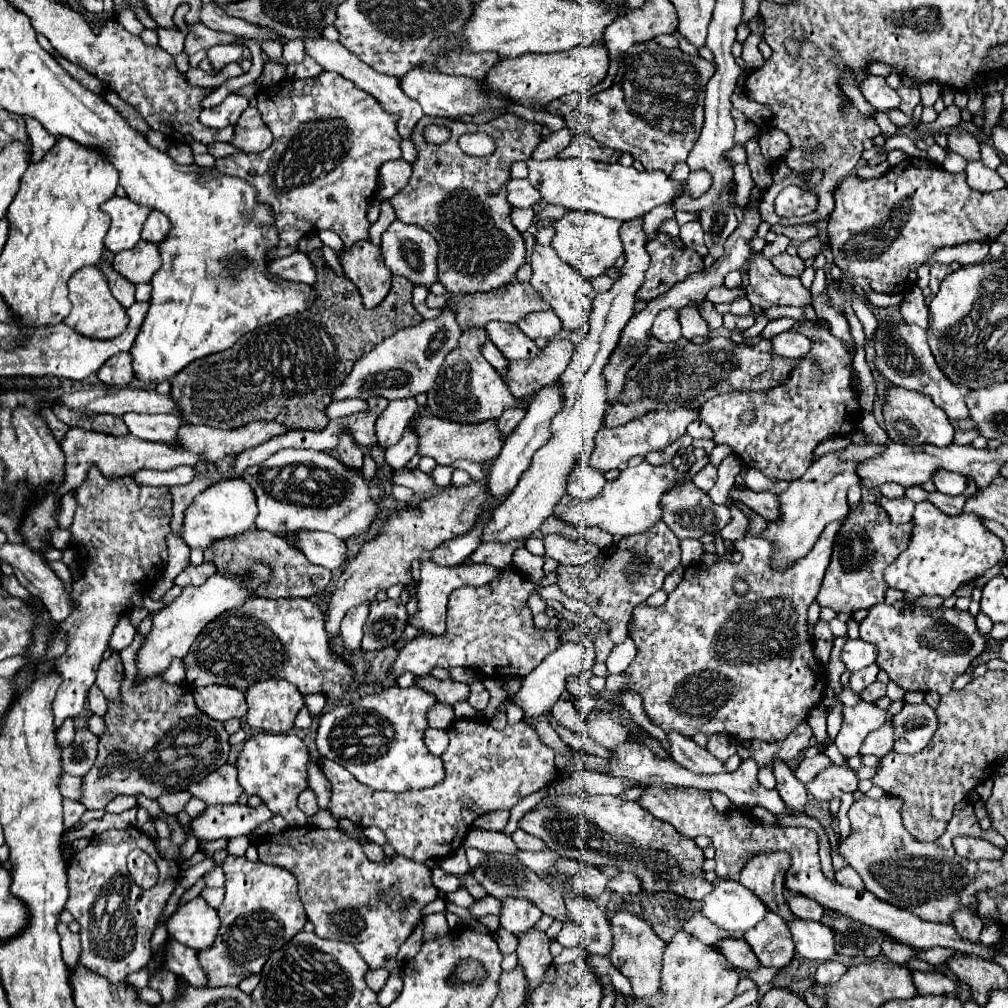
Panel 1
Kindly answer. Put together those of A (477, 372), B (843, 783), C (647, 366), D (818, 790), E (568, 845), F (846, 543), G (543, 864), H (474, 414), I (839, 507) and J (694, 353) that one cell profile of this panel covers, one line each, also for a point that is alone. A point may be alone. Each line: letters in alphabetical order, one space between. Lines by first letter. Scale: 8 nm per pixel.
A H
B D
C J
E
F
G
I

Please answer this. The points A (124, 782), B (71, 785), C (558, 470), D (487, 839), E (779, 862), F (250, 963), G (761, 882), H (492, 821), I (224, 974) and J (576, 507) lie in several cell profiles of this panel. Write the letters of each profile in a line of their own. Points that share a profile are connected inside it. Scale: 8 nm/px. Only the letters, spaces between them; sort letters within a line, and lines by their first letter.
A
B
C
D
E G
F I
H
J

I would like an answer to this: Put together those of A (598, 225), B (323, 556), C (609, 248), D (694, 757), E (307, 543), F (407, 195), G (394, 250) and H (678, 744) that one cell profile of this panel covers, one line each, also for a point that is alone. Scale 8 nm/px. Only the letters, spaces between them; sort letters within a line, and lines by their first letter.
A C
B E
D H
F
G

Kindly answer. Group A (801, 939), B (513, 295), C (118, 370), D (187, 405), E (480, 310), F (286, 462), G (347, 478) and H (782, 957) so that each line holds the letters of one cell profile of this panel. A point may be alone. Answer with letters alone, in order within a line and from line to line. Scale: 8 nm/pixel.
A
B E
C
D
F G
H

